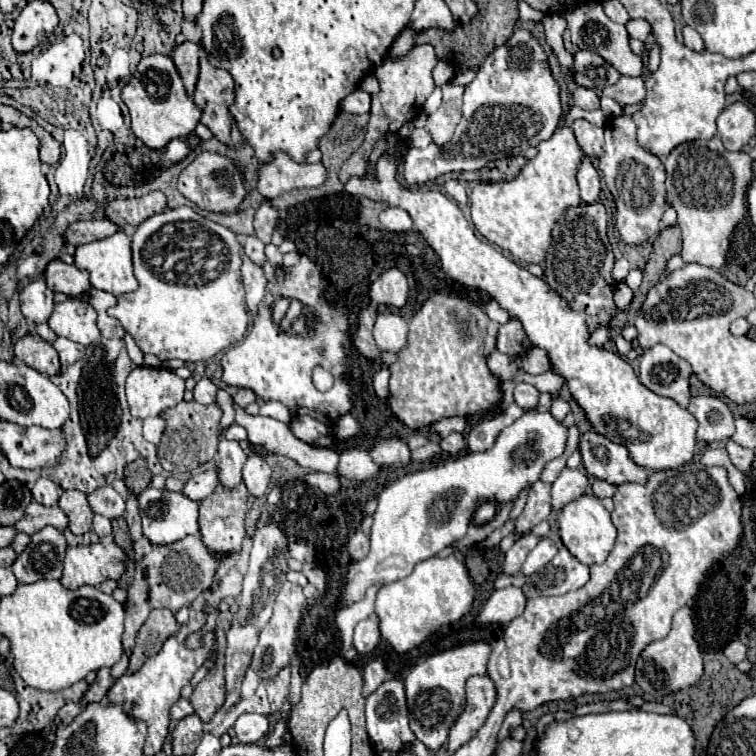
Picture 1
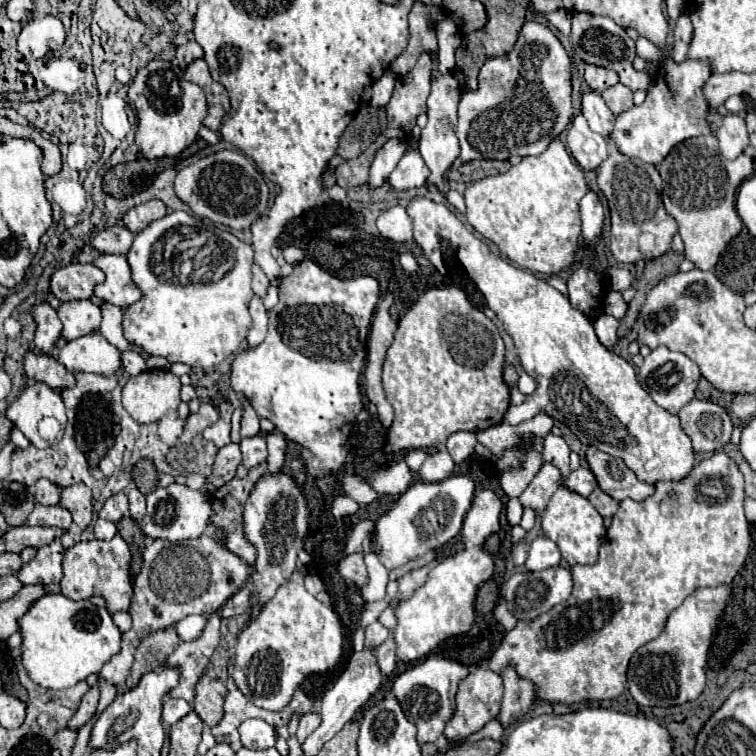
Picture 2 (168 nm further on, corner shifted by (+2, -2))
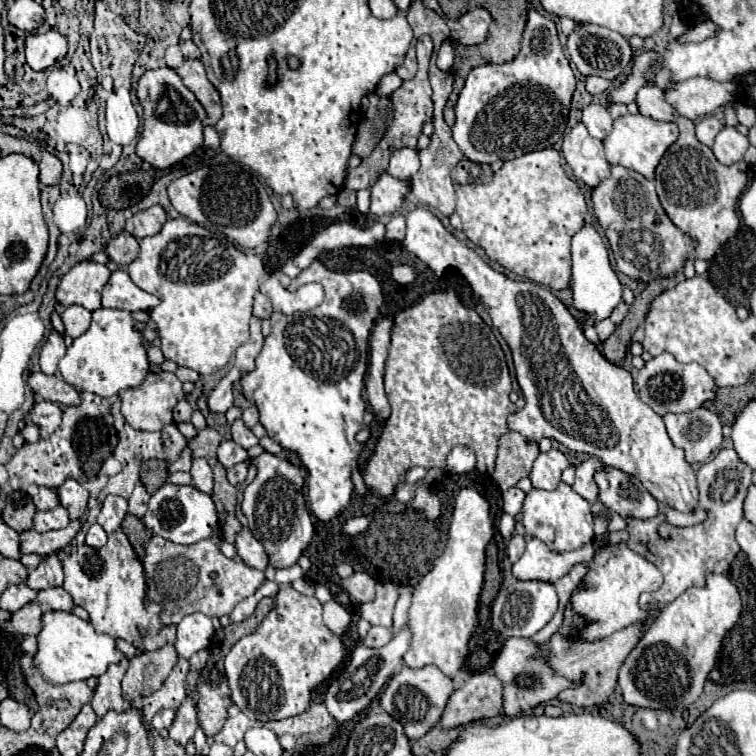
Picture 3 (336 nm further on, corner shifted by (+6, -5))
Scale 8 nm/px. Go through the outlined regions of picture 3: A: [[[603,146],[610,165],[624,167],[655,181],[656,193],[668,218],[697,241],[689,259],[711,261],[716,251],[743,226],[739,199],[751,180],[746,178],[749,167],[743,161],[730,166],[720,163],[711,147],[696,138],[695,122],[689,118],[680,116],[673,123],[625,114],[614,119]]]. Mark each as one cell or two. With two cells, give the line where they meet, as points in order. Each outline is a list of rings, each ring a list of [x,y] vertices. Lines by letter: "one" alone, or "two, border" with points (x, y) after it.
A: two, border (675, 123), (678, 129), (678, 136), (659, 159), (654, 170), (654, 179)

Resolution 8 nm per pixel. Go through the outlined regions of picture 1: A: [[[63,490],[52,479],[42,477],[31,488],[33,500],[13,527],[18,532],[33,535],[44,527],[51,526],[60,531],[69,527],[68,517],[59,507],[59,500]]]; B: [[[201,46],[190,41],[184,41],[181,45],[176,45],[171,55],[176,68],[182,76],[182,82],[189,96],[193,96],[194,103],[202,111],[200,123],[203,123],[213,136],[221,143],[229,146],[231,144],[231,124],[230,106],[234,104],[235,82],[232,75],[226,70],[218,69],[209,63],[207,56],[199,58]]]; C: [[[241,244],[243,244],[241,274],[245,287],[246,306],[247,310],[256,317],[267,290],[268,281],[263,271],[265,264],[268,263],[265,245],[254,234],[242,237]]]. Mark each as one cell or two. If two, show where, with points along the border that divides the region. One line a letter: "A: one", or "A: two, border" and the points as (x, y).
A: two, border (33, 500), (46, 505), (58, 506)
B: two, border (199, 58), (197, 77), (193, 95)
C: two, border (242, 253), (255, 265), (262, 268)

